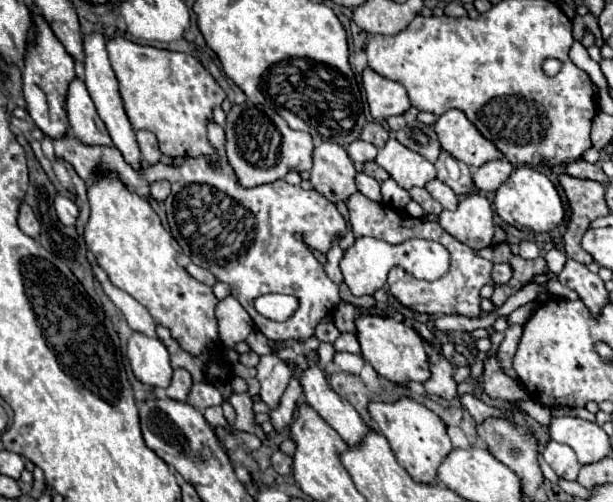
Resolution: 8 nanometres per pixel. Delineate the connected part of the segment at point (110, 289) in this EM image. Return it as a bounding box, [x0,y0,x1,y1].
[87,251,157,339]

